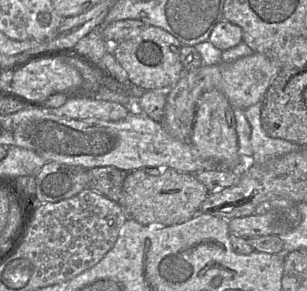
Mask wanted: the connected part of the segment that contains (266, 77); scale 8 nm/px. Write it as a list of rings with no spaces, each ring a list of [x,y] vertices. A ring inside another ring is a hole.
[[[253,53],[230,63],[203,65],[193,71],[184,72],[180,80],[167,90],[164,115],[160,123],[174,138],[189,141],[194,125],[197,103],[207,91],[222,92],[232,109],[246,110],[252,105],[262,103],[270,85],[280,73],[282,66],[264,54]]]

